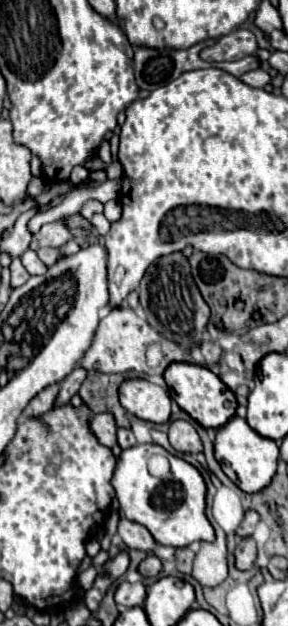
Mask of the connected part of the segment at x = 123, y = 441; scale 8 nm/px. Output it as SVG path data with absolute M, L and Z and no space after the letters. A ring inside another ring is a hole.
M117 429L117 443L119 443L121 449L129 449L137 441L135 441L135 437L133 437L133 433L129 429Z

